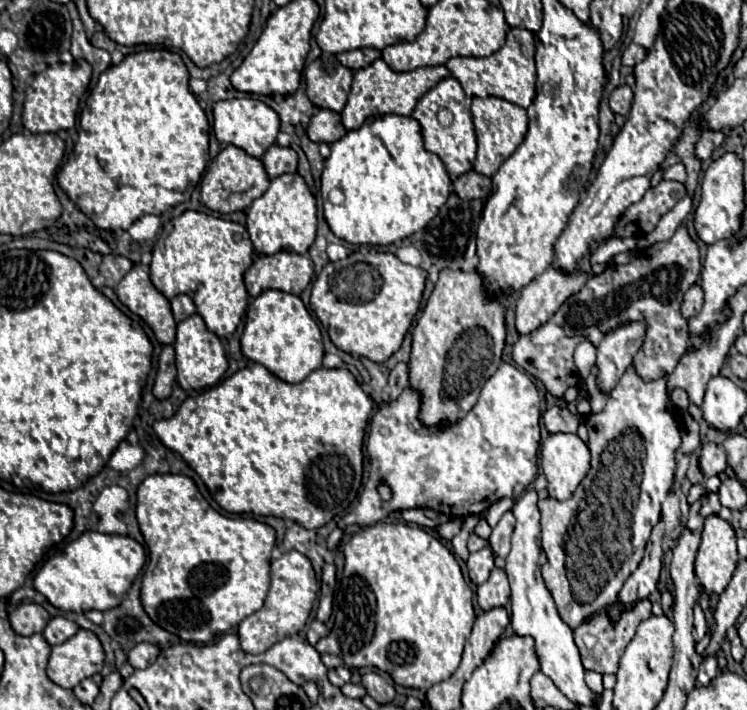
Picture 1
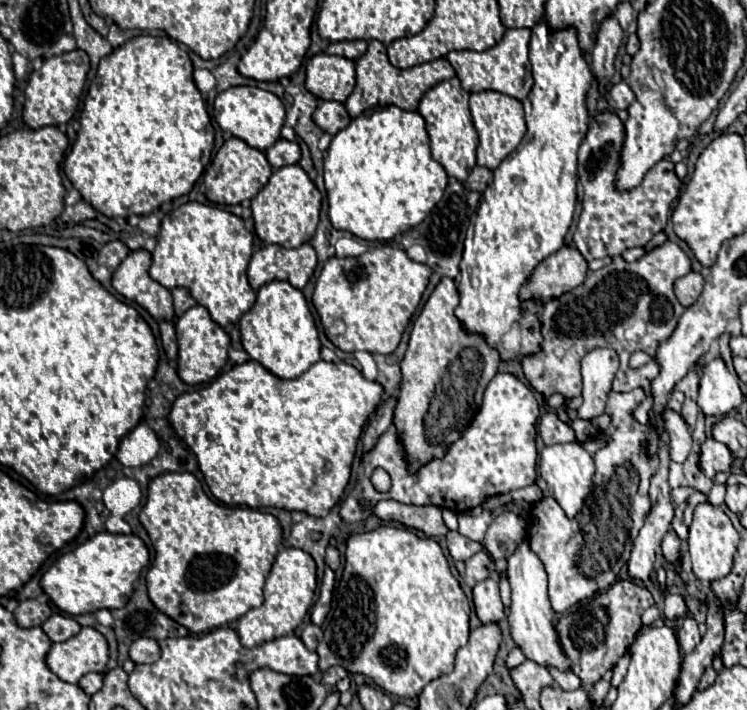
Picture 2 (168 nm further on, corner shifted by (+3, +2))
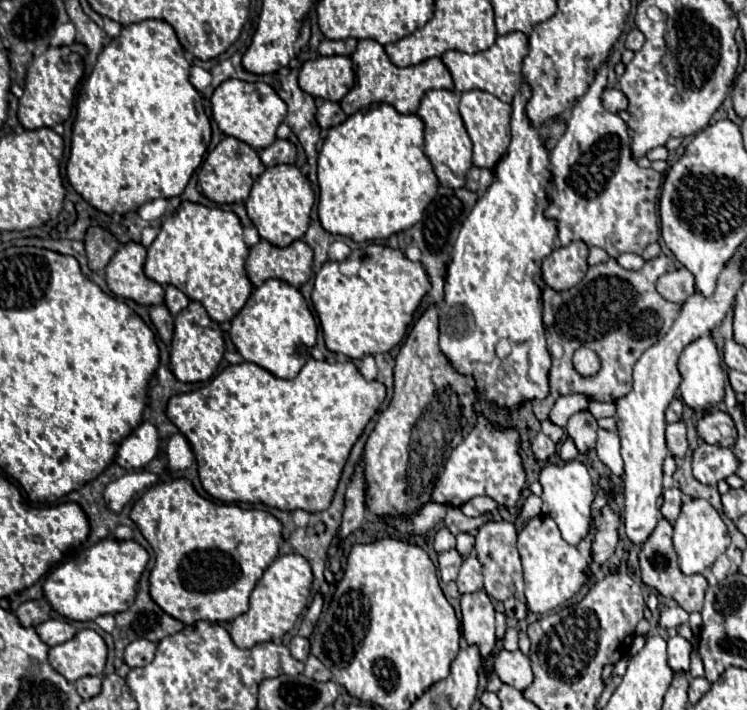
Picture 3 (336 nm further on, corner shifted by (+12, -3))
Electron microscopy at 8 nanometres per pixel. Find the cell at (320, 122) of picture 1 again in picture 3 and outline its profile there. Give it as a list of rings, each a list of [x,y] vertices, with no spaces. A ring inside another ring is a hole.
[[[322,101],[326,105],[320,105],[318,111],[316,111],[316,121],[322,129],[330,129],[330,127],[336,127],[340,123],[344,123],[348,119],[348,115],[342,111],[342,107],[334,101]]]

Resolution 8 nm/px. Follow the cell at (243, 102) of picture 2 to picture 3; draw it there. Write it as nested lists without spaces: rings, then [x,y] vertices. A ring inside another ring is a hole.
[[[238,79],[224,81],[212,95],[212,117],[224,135],[236,137],[250,147],[264,149],[276,139],[276,129],[286,117],[286,105],[266,83],[244,83]]]

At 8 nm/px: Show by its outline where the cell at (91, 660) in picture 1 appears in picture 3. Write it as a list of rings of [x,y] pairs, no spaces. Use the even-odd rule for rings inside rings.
[[[92,629],[78,631],[70,641],[50,647],[48,663],[68,681],[76,681],[86,675],[102,675],[106,643]]]

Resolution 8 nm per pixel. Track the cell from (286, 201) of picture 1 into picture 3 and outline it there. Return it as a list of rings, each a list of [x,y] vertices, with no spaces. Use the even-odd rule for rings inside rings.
[[[276,165],[266,169],[254,183],[246,201],[248,217],[258,229],[260,237],[274,247],[288,247],[290,243],[304,237],[310,225],[310,211],[314,205],[314,191],[310,181],[294,165]]]

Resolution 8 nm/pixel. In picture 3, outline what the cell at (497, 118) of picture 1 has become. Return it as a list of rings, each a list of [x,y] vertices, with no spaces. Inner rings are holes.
[[[466,91],[460,97],[460,115],[474,143],[474,165],[494,169],[510,145],[510,113],[512,107],[486,91]]]

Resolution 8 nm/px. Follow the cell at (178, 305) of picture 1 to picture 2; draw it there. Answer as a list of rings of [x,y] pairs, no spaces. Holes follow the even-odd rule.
[[[173,288],[171,294],[173,294],[173,302],[175,302],[175,318],[179,318],[185,310],[189,310],[197,304],[187,288]]]

